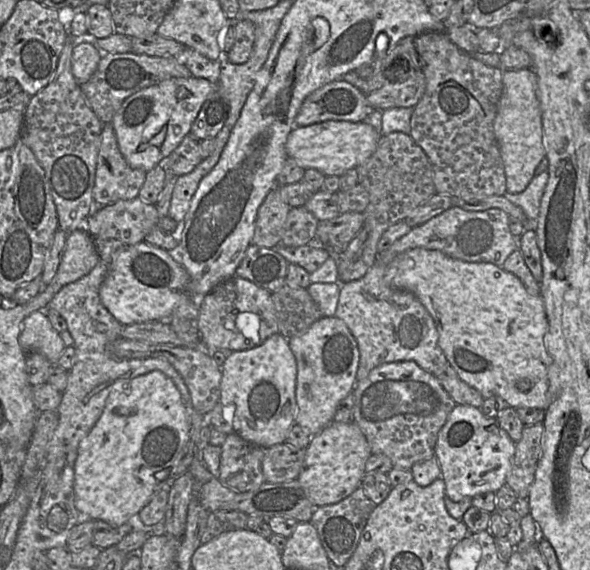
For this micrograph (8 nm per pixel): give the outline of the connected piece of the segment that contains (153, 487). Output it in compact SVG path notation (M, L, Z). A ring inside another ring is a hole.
M154 370L144 375L137 376L130 380L128 387L124 391L111 392L107 398L104 410L99 420L87 436L80 441L78 446L77 458L74 464L74 494L75 507L81 514L82 518L105 521L111 526L121 526L127 523L132 516L138 516L141 509L150 501L154 493L158 489L161 489L166 483L166 480L158 480L155 474L162 470L171 468L179 458L179 455L187 442L188 431L189 423L187 407L173 381L161 371Z

